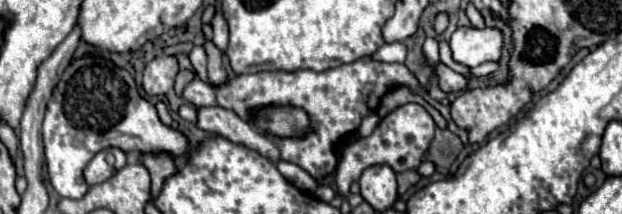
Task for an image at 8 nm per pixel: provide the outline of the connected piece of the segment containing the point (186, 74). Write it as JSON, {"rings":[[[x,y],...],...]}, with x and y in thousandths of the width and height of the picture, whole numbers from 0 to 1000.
{"rings":[[[293,327],[293,336],[286,336],[286,355],[283,355],[283,402],[280,402],[283,439],[289,449],[289,439],[293,439],[293,421],[299,411],[299,393],[302,393],[302,383],[309,383],[312,364],[315,364],[315,346],[312,346],[312,336],[305,336],[305,327]]]}

